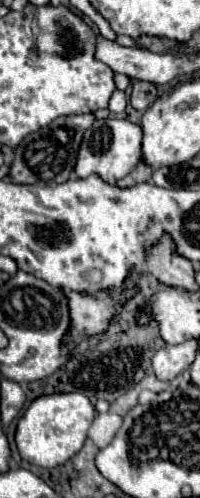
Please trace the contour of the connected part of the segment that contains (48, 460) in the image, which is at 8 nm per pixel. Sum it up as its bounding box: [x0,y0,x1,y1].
[16,392,96,468]

